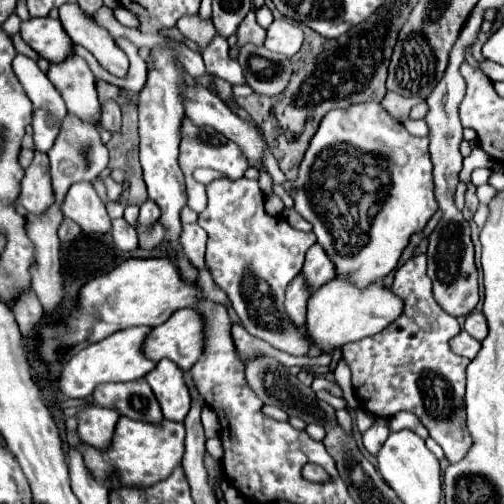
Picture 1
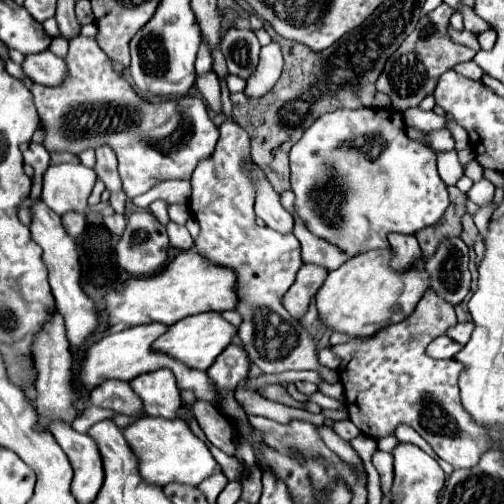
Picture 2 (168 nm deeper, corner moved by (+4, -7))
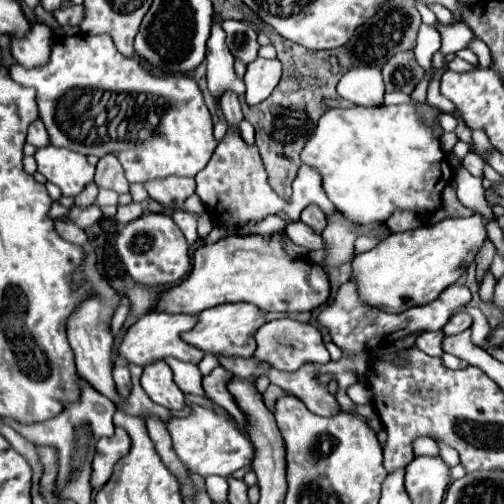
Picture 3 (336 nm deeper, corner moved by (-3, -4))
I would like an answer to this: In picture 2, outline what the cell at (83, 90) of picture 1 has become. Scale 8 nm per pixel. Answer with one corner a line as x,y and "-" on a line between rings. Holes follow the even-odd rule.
49,49
41,53
25,55
25,61
21,63
23,73
27,73
29,79
35,83
53,87
65,79
65,61
57,55
53,55

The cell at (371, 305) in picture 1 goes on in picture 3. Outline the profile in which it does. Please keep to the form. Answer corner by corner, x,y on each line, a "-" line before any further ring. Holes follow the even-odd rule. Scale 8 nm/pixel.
480,214
468,218
448,218
412,232
390,234
378,246
352,258
350,280
356,284
358,298
374,308
404,312
436,300
448,286
458,282
466,264
486,238
486,220

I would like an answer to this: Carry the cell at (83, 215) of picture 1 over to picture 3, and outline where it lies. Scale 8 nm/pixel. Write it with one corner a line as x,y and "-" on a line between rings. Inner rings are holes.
46,146
34,154
38,162
38,172
46,176
48,182
62,190
62,196
78,196
90,182
94,182
94,166
68,148

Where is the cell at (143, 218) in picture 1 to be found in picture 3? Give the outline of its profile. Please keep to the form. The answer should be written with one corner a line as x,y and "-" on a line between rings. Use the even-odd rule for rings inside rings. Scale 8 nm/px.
164,212
142,214
140,218
128,222
116,240
116,252
122,258
128,274
136,282
148,286
178,284
190,270
186,238
180,228
176,228
172,218

